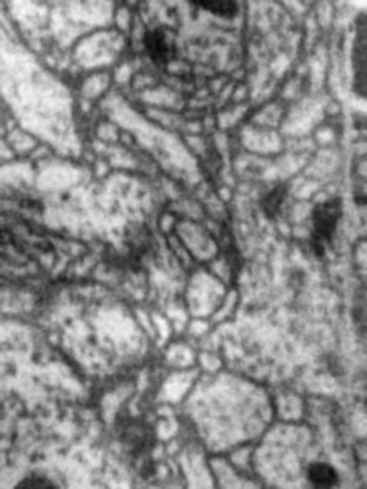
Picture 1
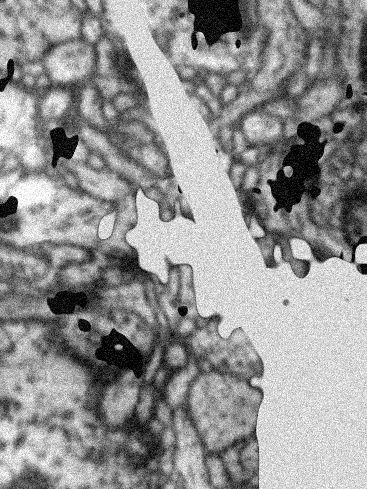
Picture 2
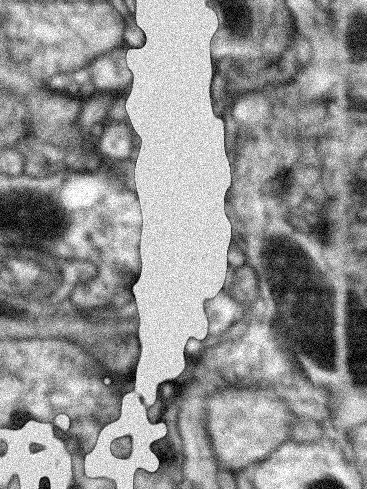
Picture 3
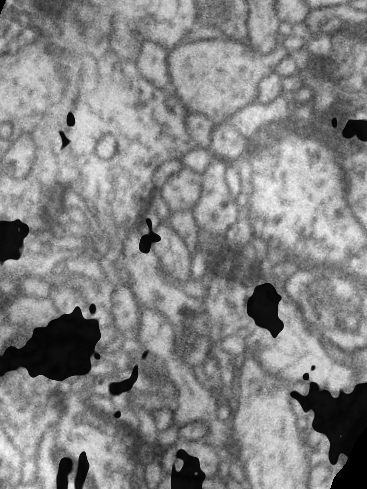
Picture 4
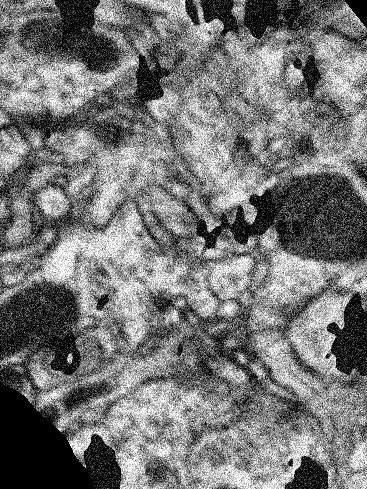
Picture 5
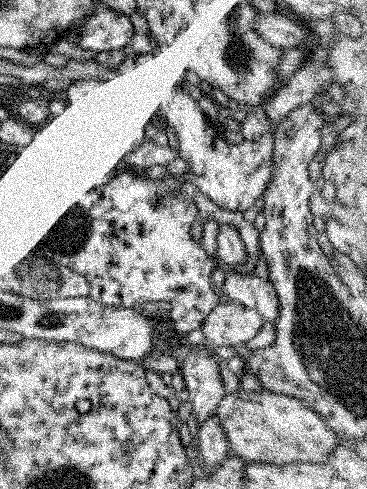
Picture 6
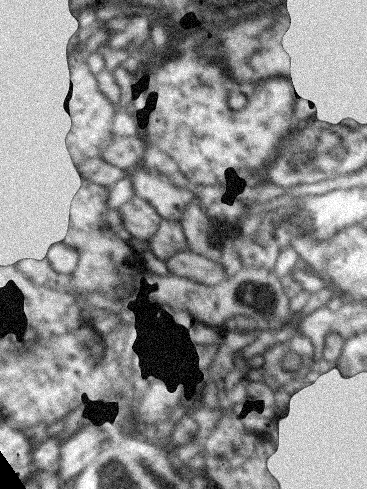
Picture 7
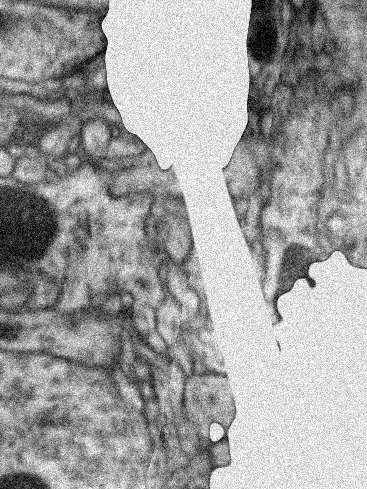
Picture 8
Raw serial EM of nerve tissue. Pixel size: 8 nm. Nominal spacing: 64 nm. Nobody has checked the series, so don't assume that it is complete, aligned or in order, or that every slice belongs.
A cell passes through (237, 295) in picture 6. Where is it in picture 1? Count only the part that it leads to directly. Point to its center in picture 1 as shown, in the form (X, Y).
(195, 236)

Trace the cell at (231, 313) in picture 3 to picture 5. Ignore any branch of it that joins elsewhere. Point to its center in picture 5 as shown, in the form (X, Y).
(230, 275)

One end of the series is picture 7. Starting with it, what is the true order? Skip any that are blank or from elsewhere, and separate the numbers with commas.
7, 4, 1, 2, 3, 5, 8, 6

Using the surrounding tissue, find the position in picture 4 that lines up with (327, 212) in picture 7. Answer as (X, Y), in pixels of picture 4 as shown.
(292, 350)

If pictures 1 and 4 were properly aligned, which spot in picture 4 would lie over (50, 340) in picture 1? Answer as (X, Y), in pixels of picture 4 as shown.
(344, 208)

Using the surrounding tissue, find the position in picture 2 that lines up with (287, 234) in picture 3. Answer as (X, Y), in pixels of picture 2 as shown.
(321, 239)

